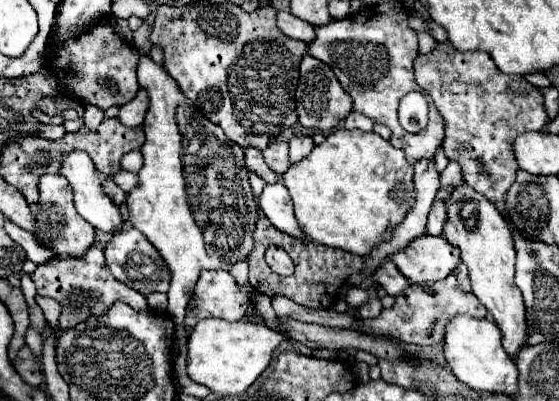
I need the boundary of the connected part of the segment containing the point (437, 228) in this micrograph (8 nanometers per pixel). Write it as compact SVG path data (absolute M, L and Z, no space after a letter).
M441 199L433 201L433 207L429 211L429 221L427 221L427 235L441 235L447 219L447 207Z

